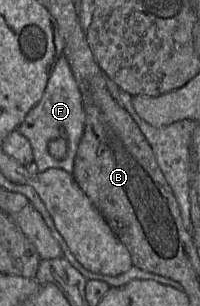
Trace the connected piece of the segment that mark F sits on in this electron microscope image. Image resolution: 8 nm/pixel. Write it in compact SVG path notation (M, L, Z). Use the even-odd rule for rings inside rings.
M61 55L53 67L42 98L27 113L24 121L17 127L17 130L31 144L34 162L39 173L50 168L56 168L72 175L74 159L79 142L83 136L84 126L85 112L81 93L68 60L65 56ZM59 138L63 139L67 144L67 153L63 159L55 159L48 152L49 142Z

